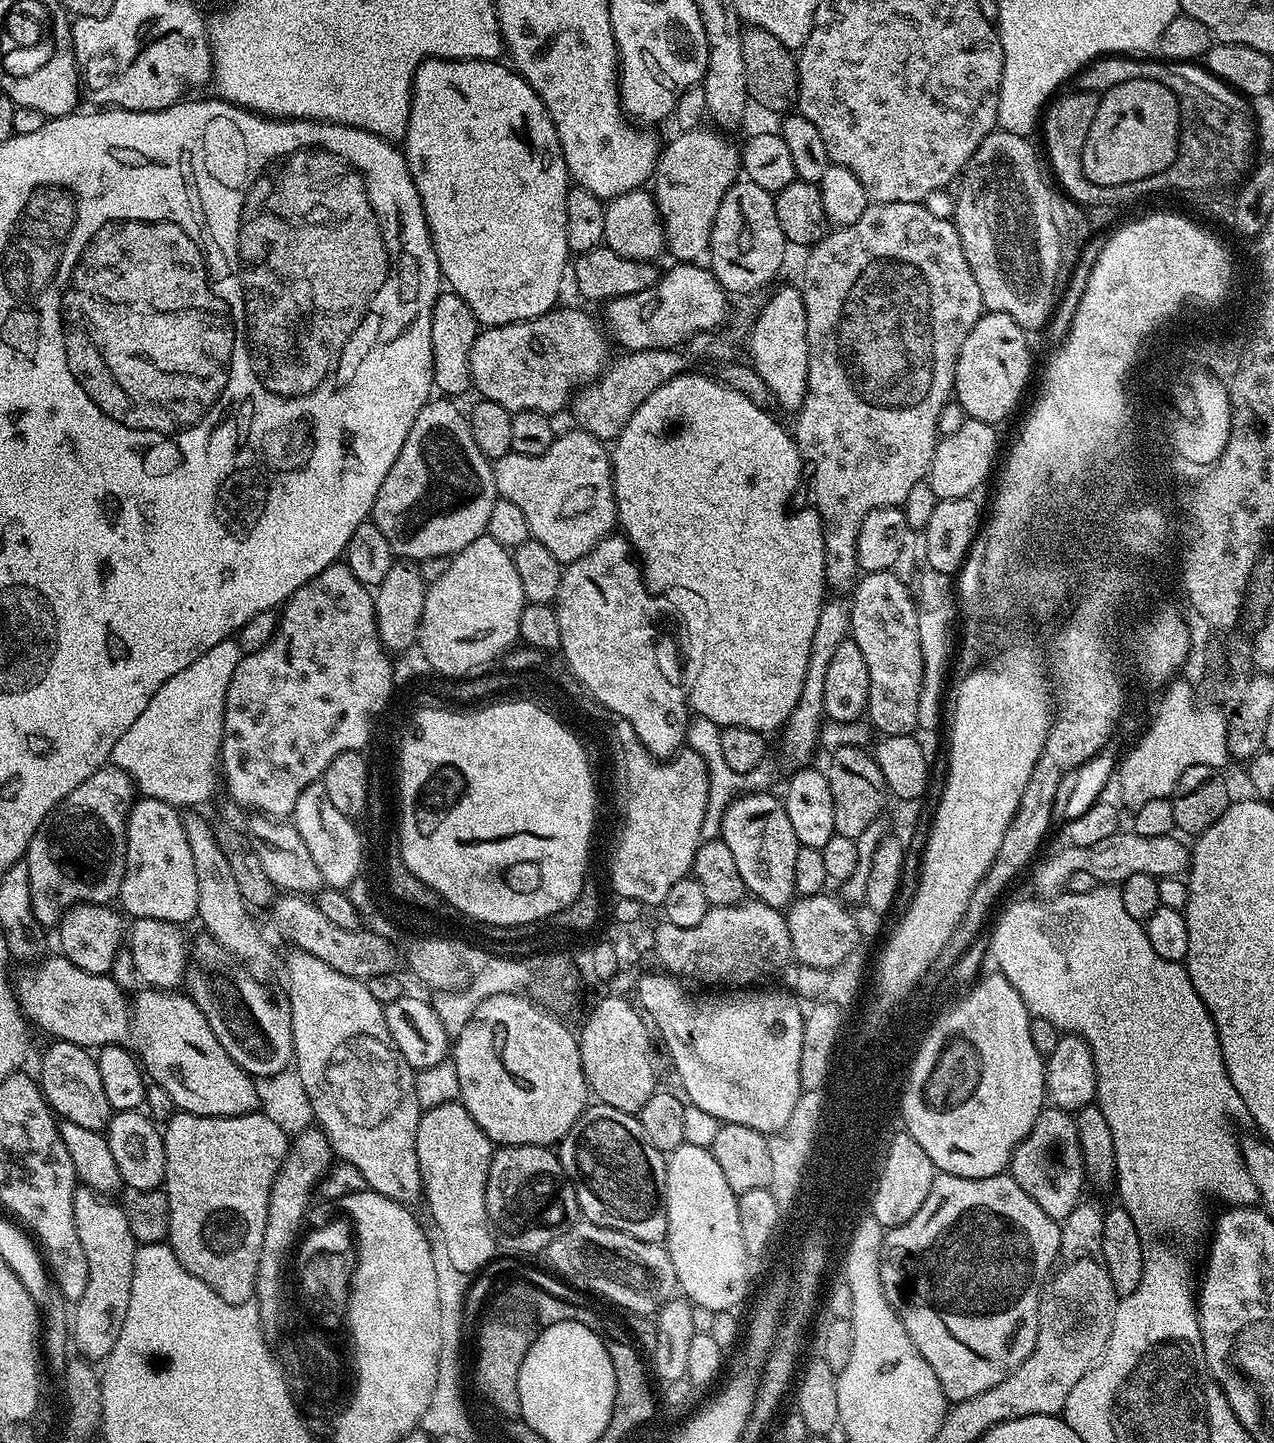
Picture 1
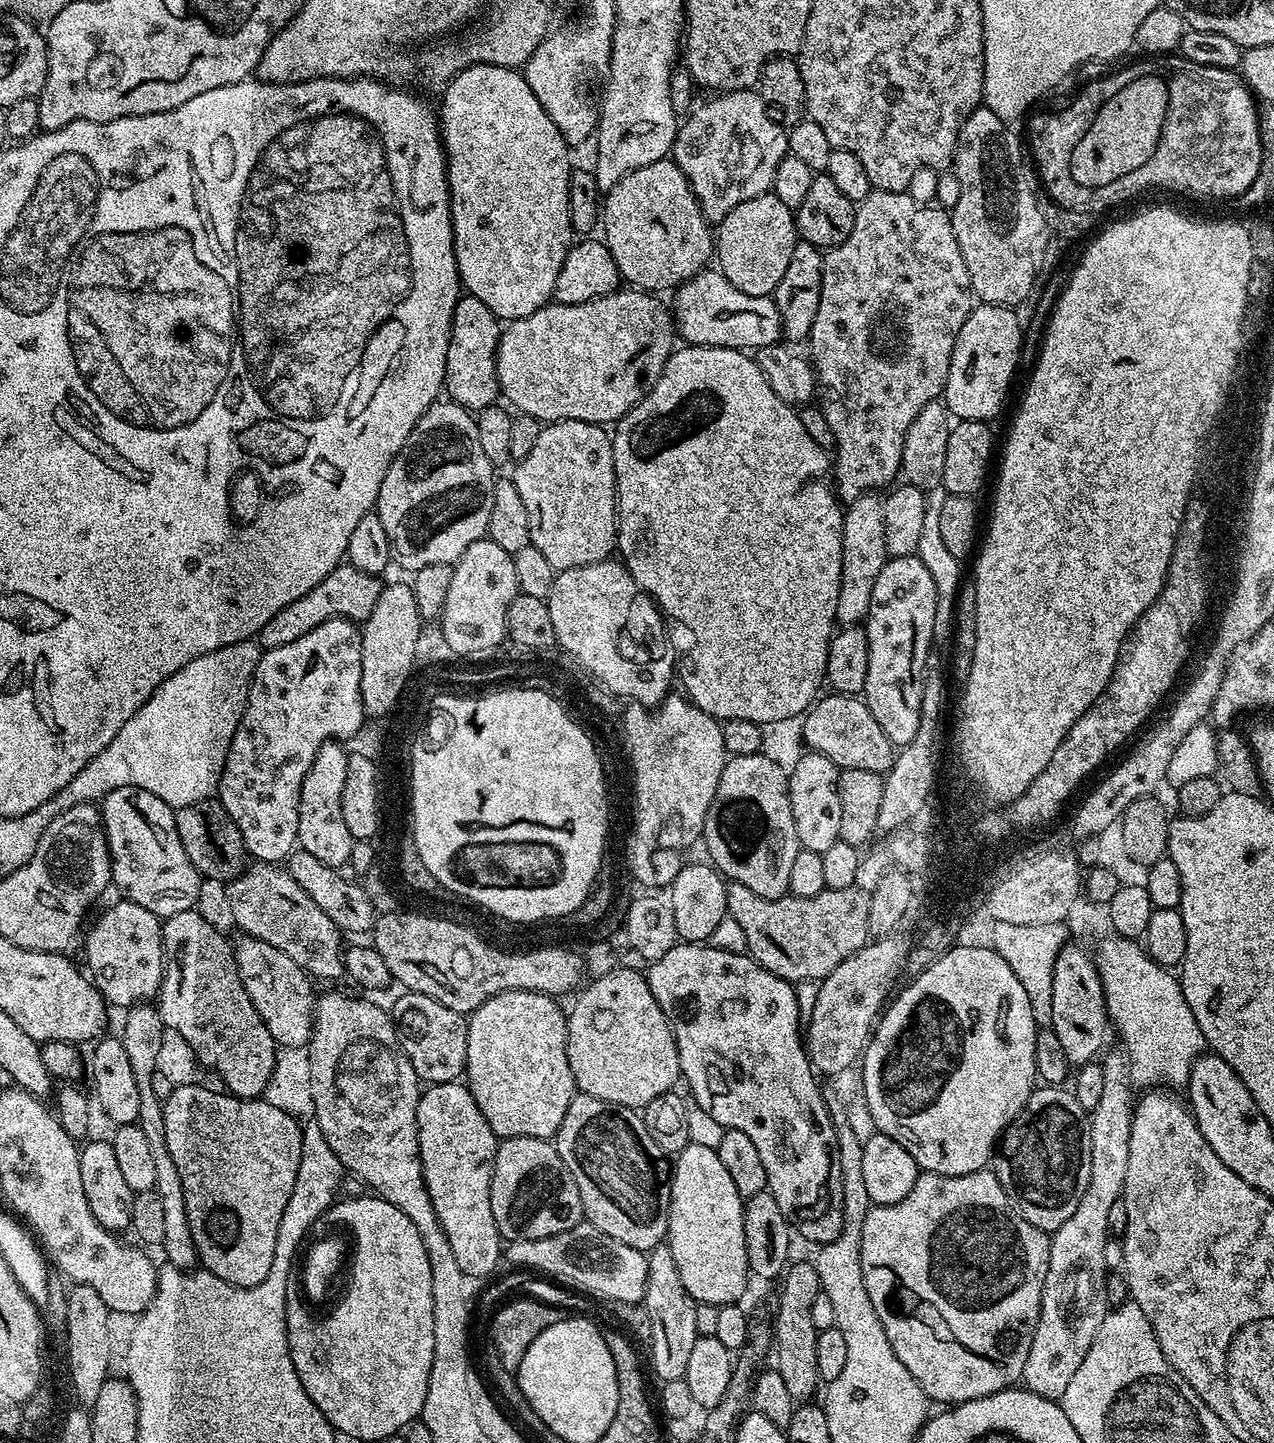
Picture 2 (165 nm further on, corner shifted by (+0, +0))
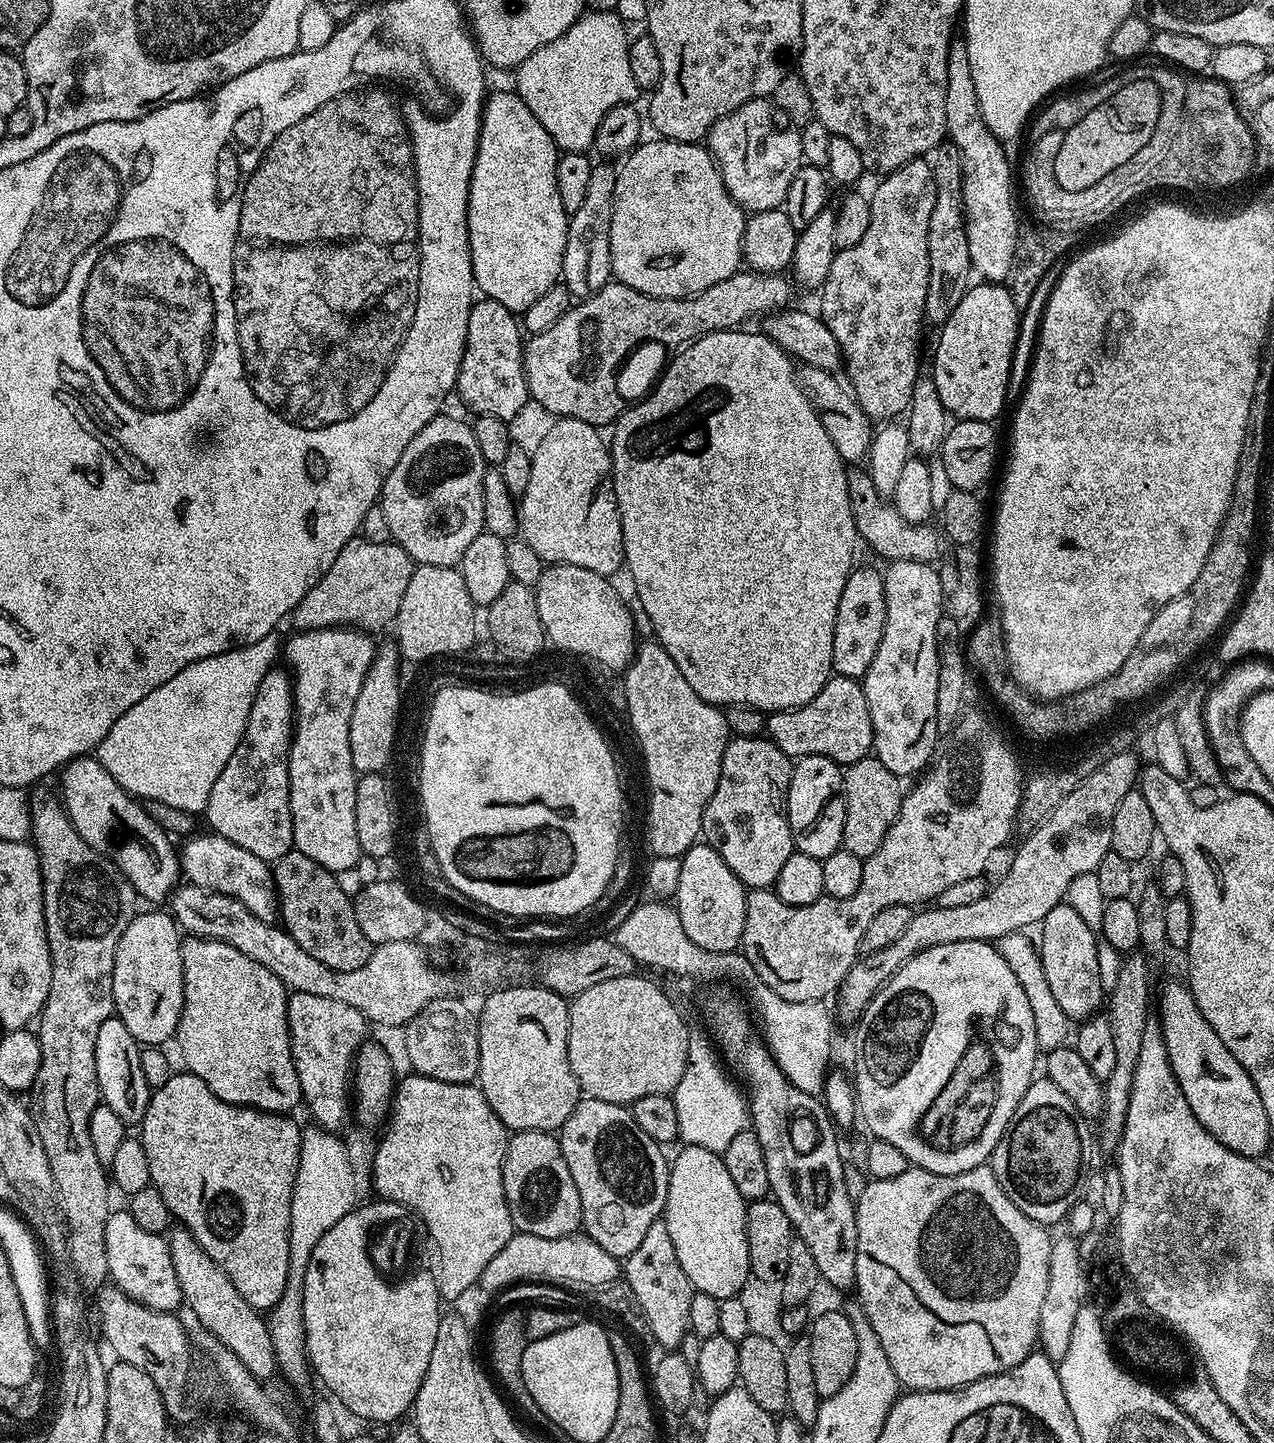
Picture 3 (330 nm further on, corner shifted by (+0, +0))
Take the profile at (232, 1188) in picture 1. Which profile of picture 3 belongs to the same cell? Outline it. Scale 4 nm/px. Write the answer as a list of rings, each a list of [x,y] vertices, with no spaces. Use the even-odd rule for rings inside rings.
[[[180,1070],[170,1078],[170,1082],[166,1082],[166,1086],[153,1091],[146,1106],[146,1114],[138,1125],[140,1131],[138,1139],[142,1150],[146,1150],[146,1162],[150,1162],[151,1187],[156,1188],[158,1194],[162,1194],[162,1199],[166,1202],[166,1206],[171,1208],[173,1217],[183,1227],[188,1228],[190,1234],[194,1234],[198,1246],[202,1246],[202,1250],[206,1250],[206,1254],[210,1254],[210,1258],[214,1258],[214,1262],[218,1262],[218,1266],[226,1270],[226,1278],[234,1282],[238,1294],[242,1294],[242,1298],[246,1298],[246,1302],[250,1302],[250,1306],[257,1310],[270,1310],[286,1290],[286,1278],[290,1266],[290,1198],[294,1194],[294,1182],[300,1165],[302,1131],[301,1125],[296,1125],[292,1118],[291,1115],[279,1112],[259,1112],[257,1108],[227,1104],[214,1094],[214,1090],[210,1090],[210,1086],[206,1086],[206,1082],[202,1082],[202,1078],[198,1078],[193,1072]]]

